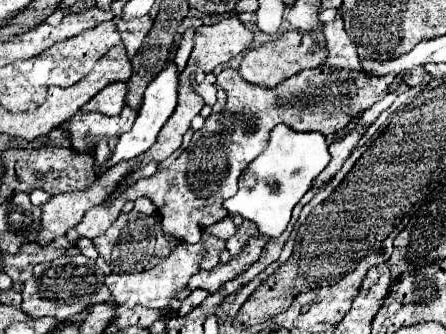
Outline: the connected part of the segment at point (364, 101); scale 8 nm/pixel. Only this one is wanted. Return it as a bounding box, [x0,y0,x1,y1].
[75,66,395,244]

